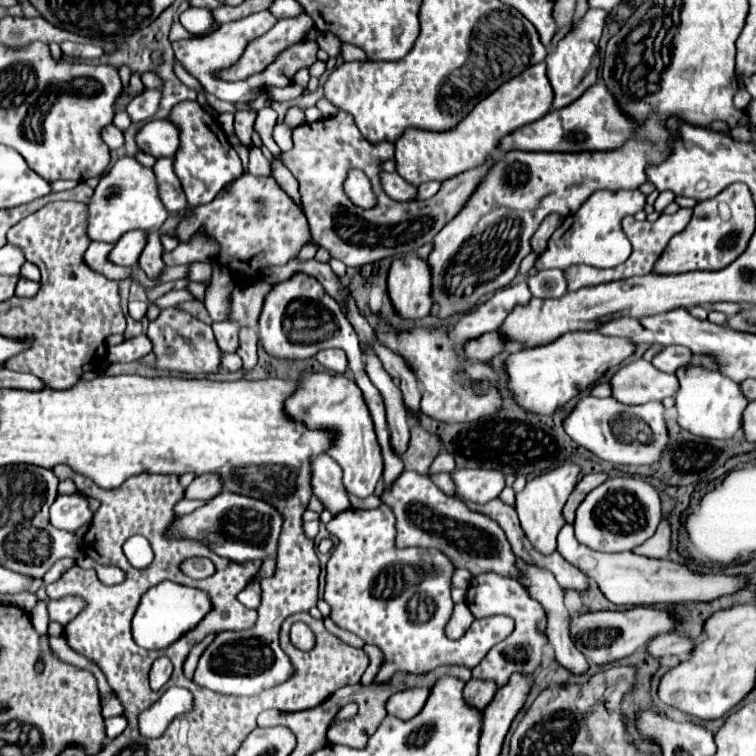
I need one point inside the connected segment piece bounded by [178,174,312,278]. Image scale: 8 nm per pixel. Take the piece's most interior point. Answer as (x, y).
(256, 224)

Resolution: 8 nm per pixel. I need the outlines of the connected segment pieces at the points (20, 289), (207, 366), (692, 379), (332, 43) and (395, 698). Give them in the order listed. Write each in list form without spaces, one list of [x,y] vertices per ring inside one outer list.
[[[20,278],[18,286],[16,286],[16,296],[20,296],[20,298],[34,298],[38,294],[38,290],[40,290],[40,284],[30,282],[26,278]]]
[[[164,308],[156,320],[148,326],[148,338],[154,344],[156,368],[176,370],[186,374],[214,374],[218,372],[222,350],[218,348],[212,328],[180,308]]]
[[[694,354],[688,366],[678,368],[674,374],[680,382],[674,400],[678,410],[678,424],[682,428],[702,438],[718,438],[718,440],[732,438],[742,428],[742,412],[746,410],[748,400],[742,394],[740,384],[722,374],[718,362],[712,356]]]
[[[330,32],[320,34],[320,36],[316,38],[316,42],[318,42],[320,48],[326,50],[328,56],[332,56],[332,58],[338,58],[338,56],[342,54],[342,50],[340,50],[340,42],[338,42],[334,36],[330,36]]]
[[[408,688],[408,690],[392,694],[386,704],[386,710],[388,714],[394,714],[402,720],[404,718],[410,720],[424,708],[426,698],[428,698],[428,688]]]

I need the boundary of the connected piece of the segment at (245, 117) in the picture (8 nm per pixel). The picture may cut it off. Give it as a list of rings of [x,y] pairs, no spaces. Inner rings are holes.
[[[238,112],[236,114],[236,122],[234,122],[234,130],[236,130],[236,136],[240,140],[242,146],[250,148],[250,136],[252,136],[252,128],[254,128],[254,120],[256,120],[256,114],[254,112]]]

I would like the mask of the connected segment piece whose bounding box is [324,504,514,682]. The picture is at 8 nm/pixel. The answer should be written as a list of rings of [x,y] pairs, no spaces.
[[[380,504],[372,510],[358,510],[348,508],[340,514],[336,514],[328,524],[328,532],[338,538],[338,546],[334,548],[330,560],[328,560],[328,574],[326,574],[326,592],[324,600],[332,606],[330,618],[340,626],[346,628],[360,638],[366,640],[366,644],[376,644],[384,652],[384,666],[378,672],[374,682],[388,680],[394,672],[430,672],[436,666],[442,664],[464,664],[468,668],[474,668],[482,662],[482,658],[488,654],[492,646],[508,638],[514,630],[514,620],[510,616],[490,616],[482,620],[474,620],[470,630],[460,640],[448,640],[444,634],[444,626],[452,616],[454,602],[450,598],[452,588],[452,576],[454,576],[454,564],[452,560],[436,550],[436,548],[404,548],[398,550],[394,546],[396,536],[396,518],[394,512]]]

